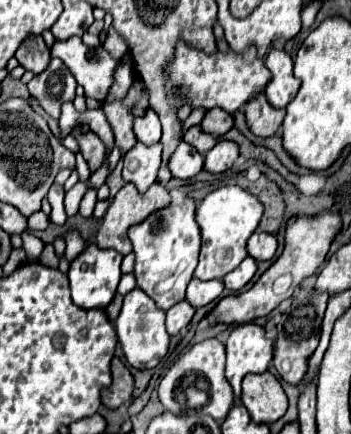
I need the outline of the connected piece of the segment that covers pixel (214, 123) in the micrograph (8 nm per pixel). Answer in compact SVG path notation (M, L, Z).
M211 108L211 110L205 114L205 118L203 118L203 122L201 122L201 128L203 128L205 132L213 134L215 138L219 138L219 136L223 136L227 130L231 130L233 124L235 124L233 114L223 112L221 108Z

